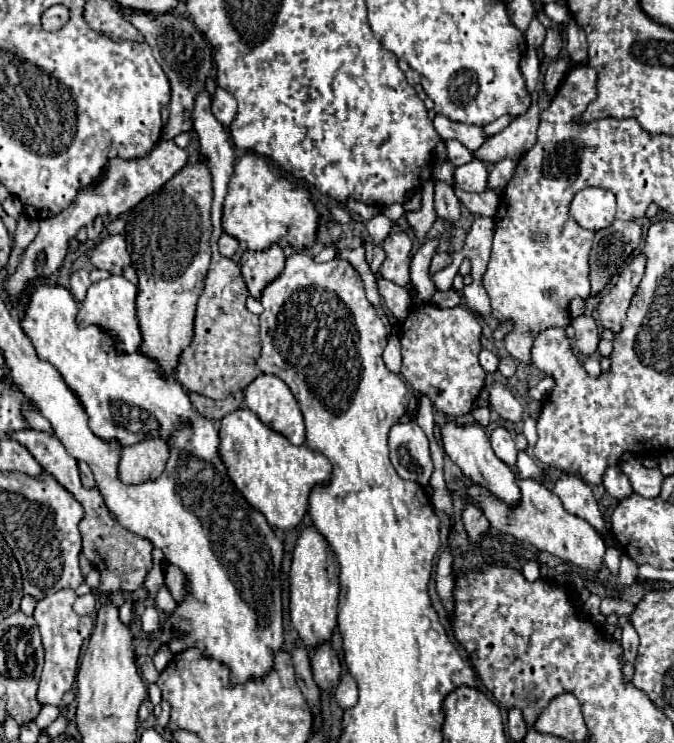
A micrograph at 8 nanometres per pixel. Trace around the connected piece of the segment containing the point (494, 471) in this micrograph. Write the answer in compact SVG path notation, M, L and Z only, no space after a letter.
M449 421L449 423L443 423L439 427L439 431L441 431L441 441L443 441L445 453L457 463L457 467L463 471L463 475L467 475L477 485L485 485L493 495L497 495L499 499L507 501L509 505L519 503L521 493L519 493L519 487L515 485L513 471L509 469L509 465L505 465L493 453L489 437L485 435L485 431L481 427L477 427L477 423L473 423L473 425L457 425L457 423Z

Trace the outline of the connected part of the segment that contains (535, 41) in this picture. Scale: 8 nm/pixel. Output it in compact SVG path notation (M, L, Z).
M533 17L533 21L529 23L527 31L525 31L525 39L527 39L527 45L529 47L541 47L543 45L543 39L545 39L545 27L539 23L537 17Z

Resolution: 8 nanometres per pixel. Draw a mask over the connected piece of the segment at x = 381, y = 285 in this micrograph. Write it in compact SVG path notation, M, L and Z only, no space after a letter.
M381 277L381 279L377 279L377 291L379 291L381 297L385 297L387 309L389 309L399 321L407 319L409 309L411 309L411 305L413 305L407 289L403 289L403 287L391 283L389 279Z

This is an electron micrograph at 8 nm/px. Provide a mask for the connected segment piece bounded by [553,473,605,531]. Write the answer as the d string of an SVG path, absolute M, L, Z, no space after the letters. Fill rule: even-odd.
M569 473L561 475L553 485L553 493L561 499L563 507L569 513L589 521L597 531L603 531L605 523L599 513L597 499L595 499L591 487L579 475L569 475Z

